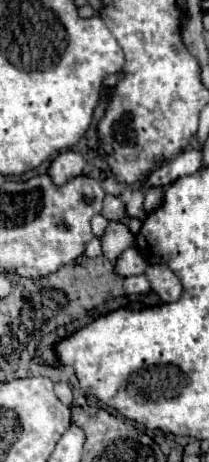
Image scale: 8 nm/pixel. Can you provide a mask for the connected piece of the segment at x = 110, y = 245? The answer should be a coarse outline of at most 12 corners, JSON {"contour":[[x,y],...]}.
{"contour":[[108,221],[102,241],[104,257],[112,263],[134,247],[124,223]]}

